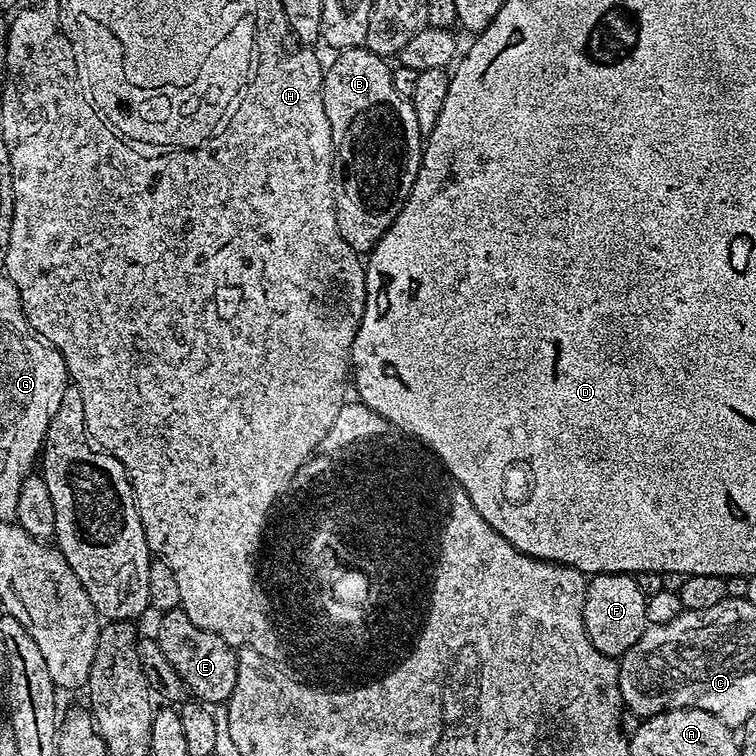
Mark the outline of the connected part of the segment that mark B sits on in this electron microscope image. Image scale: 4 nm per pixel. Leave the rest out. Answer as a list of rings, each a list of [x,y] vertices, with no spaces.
[[[363,46],[343,49],[337,56],[340,57],[332,65],[327,65],[322,90],[326,118],[332,127],[332,193],[336,195],[336,221],[338,234],[346,238],[346,246],[367,254],[380,241],[382,234],[390,230],[406,198],[410,198],[410,190],[420,169],[422,137],[418,118],[414,118],[412,101],[394,90],[392,68],[385,57]]]

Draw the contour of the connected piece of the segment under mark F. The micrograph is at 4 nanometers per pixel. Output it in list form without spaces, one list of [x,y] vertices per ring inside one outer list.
[[[601,572],[584,585],[584,604],[580,607],[584,633],[594,651],[601,657],[619,658],[644,631],[644,602],[646,597],[632,585],[633,577],[623,572]]]

